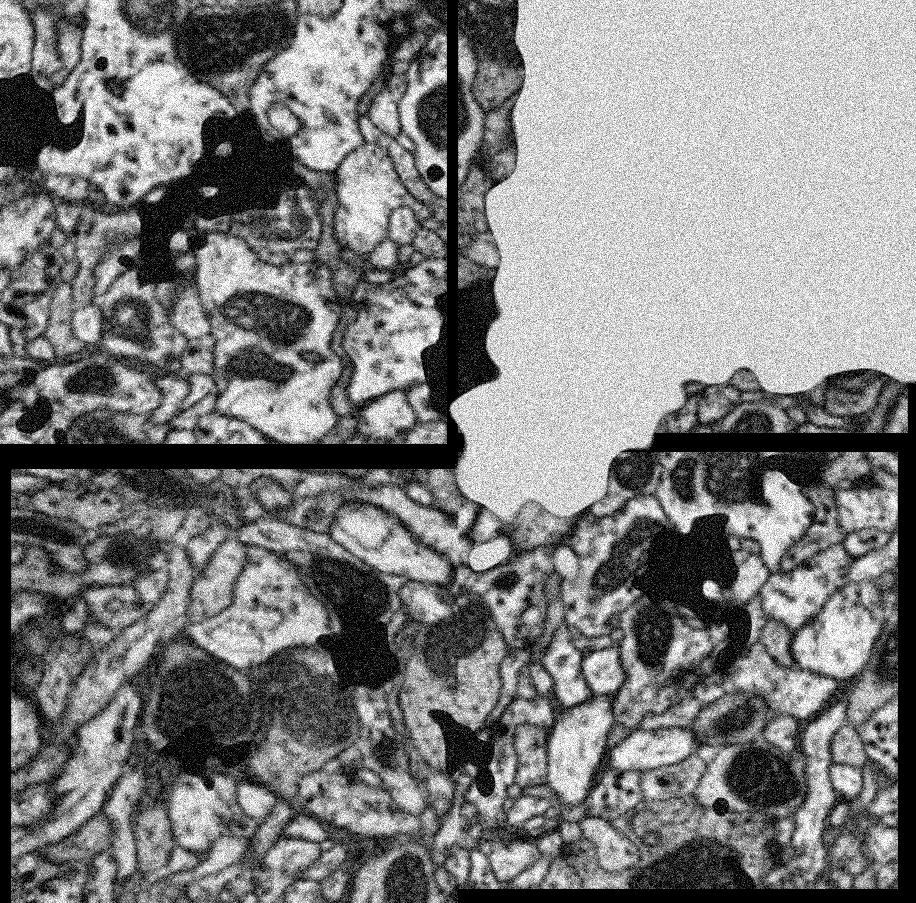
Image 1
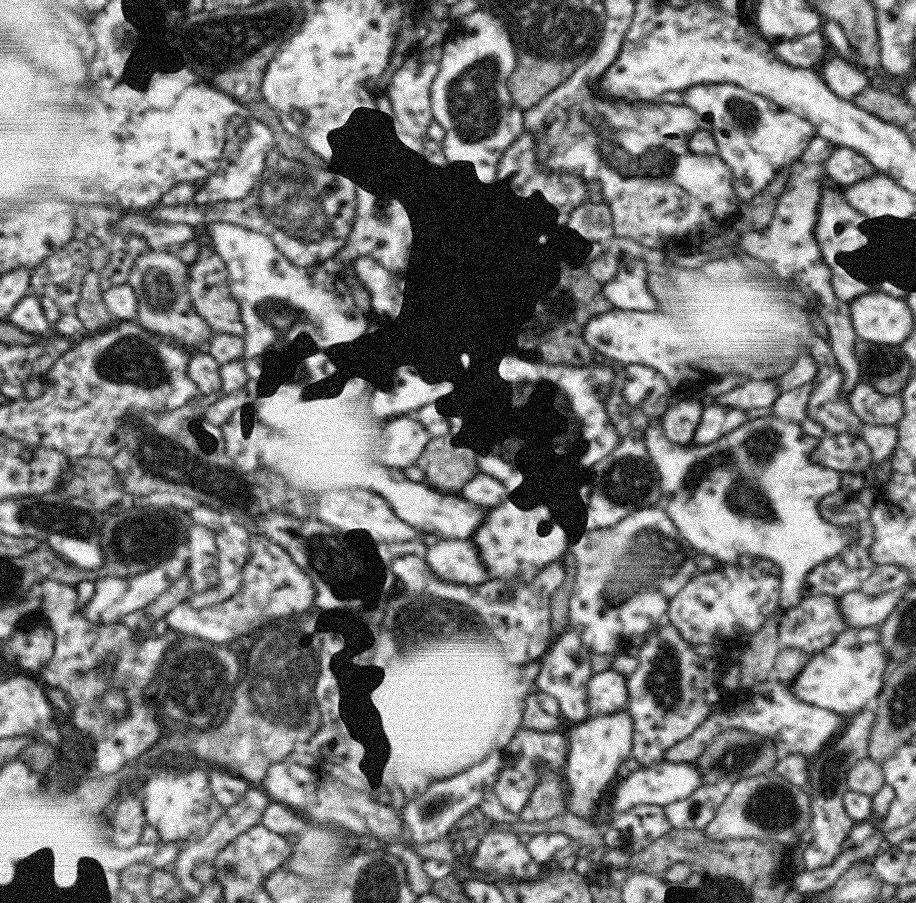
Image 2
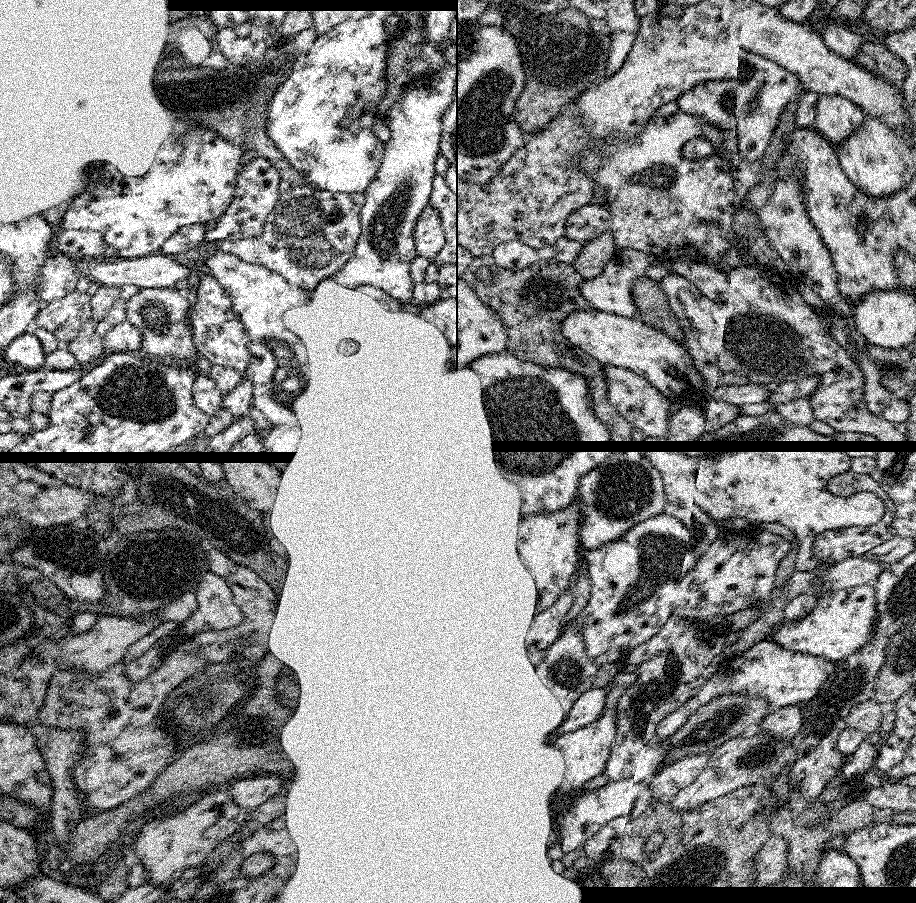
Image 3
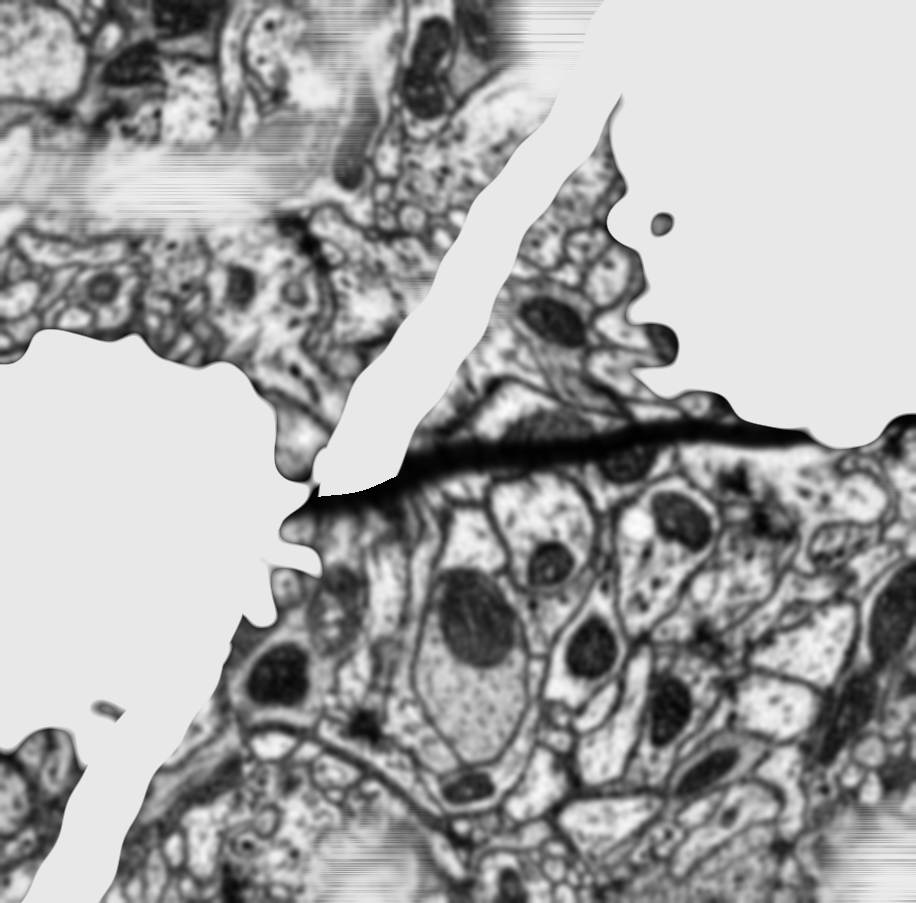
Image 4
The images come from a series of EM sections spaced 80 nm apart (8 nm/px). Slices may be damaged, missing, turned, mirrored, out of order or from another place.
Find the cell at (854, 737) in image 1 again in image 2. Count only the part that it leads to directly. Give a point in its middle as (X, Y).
(866, 777)

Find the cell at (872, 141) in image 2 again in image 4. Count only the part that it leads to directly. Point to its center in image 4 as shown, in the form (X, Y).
(495, 144)

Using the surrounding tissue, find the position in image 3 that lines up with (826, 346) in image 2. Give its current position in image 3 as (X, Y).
(836, 351)

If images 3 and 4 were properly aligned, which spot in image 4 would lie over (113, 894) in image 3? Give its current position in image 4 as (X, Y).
(158, 861)

